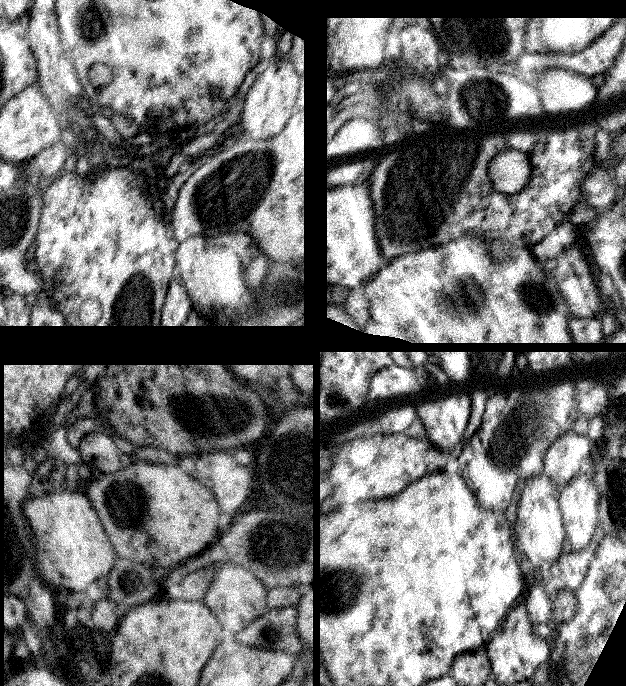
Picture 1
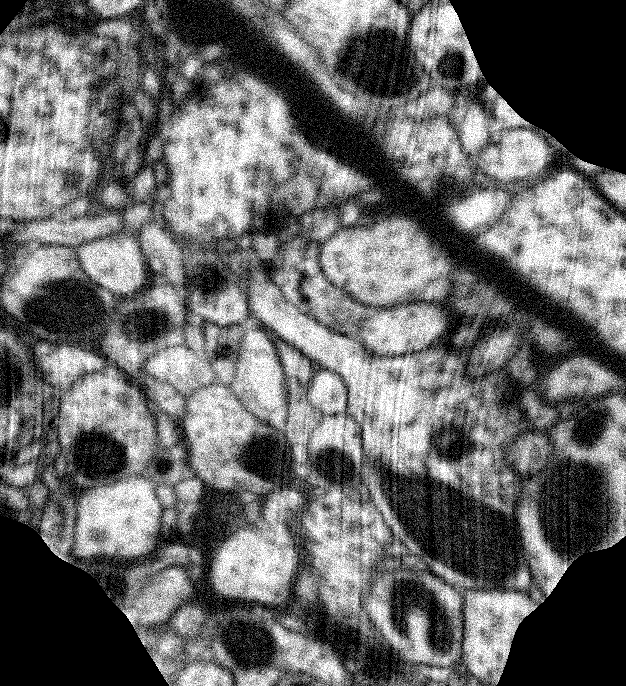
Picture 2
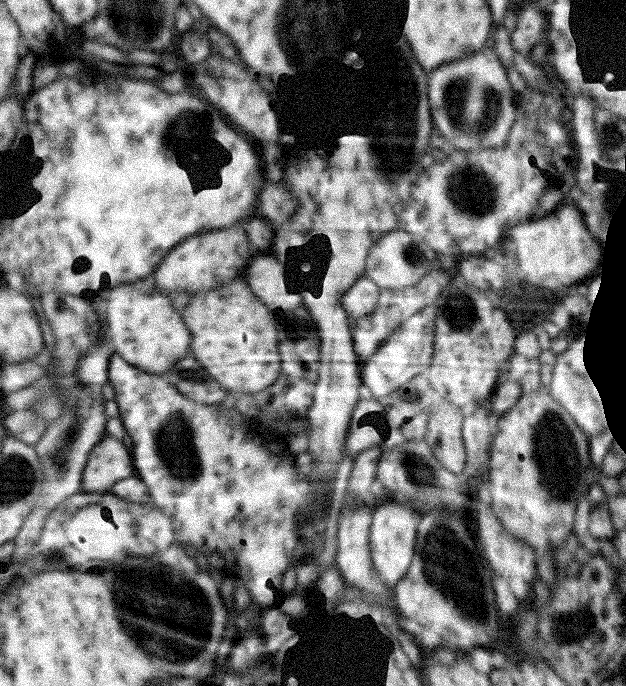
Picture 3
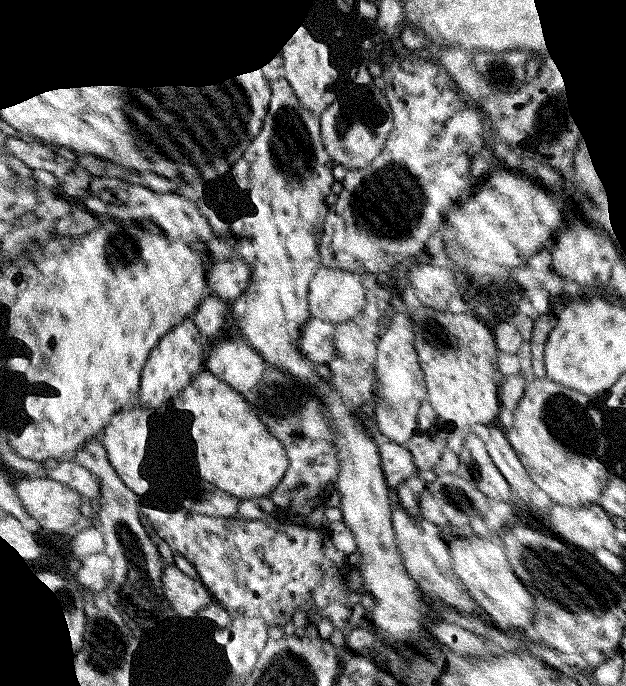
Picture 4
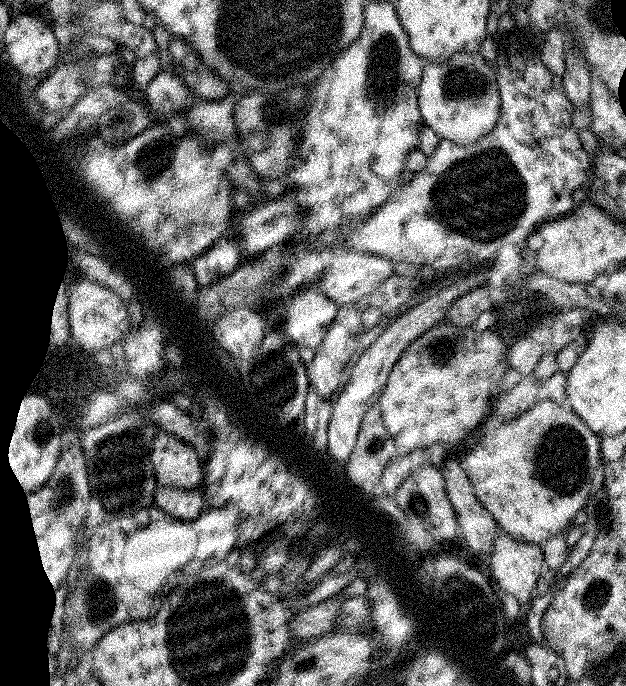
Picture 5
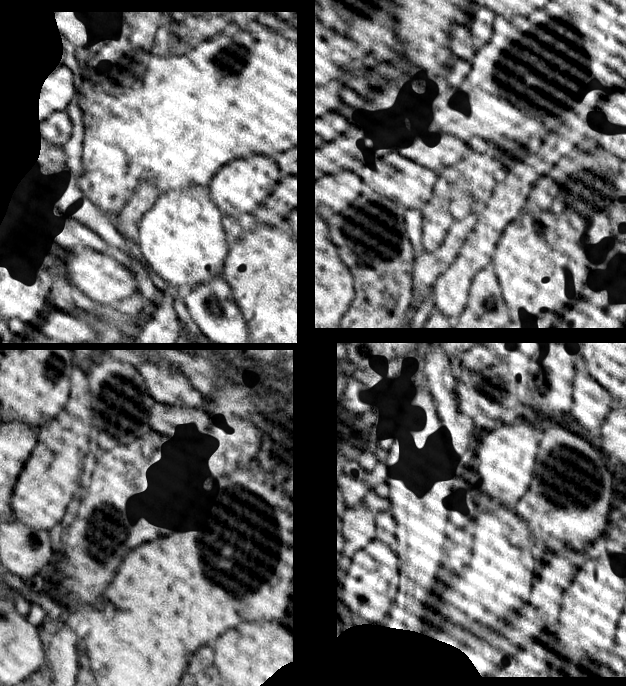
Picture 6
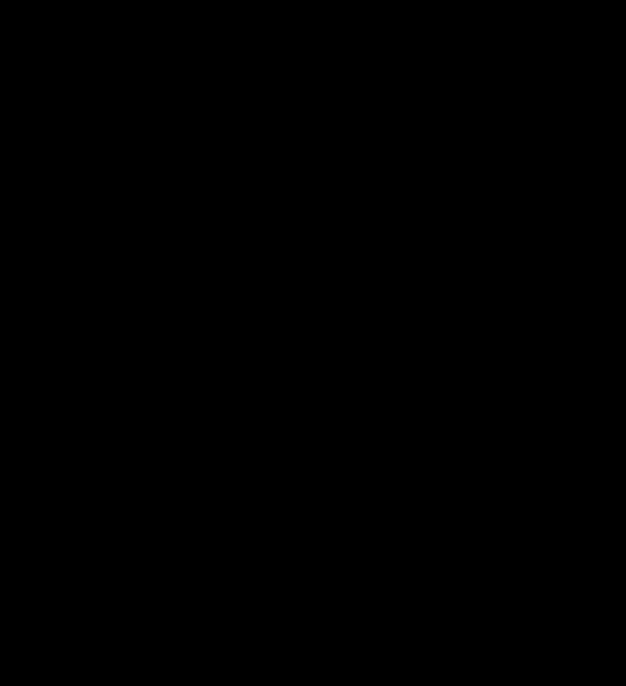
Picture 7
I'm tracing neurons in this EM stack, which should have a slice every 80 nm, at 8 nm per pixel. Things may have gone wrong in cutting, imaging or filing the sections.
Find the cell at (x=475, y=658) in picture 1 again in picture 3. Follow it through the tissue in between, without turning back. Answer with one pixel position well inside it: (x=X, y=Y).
(x=1, y=127)

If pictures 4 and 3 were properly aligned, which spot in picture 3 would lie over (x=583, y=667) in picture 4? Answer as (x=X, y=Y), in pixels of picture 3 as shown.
(x=422, y=637)

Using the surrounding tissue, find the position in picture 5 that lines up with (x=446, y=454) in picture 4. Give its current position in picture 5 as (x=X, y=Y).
(x=381, y=480)

